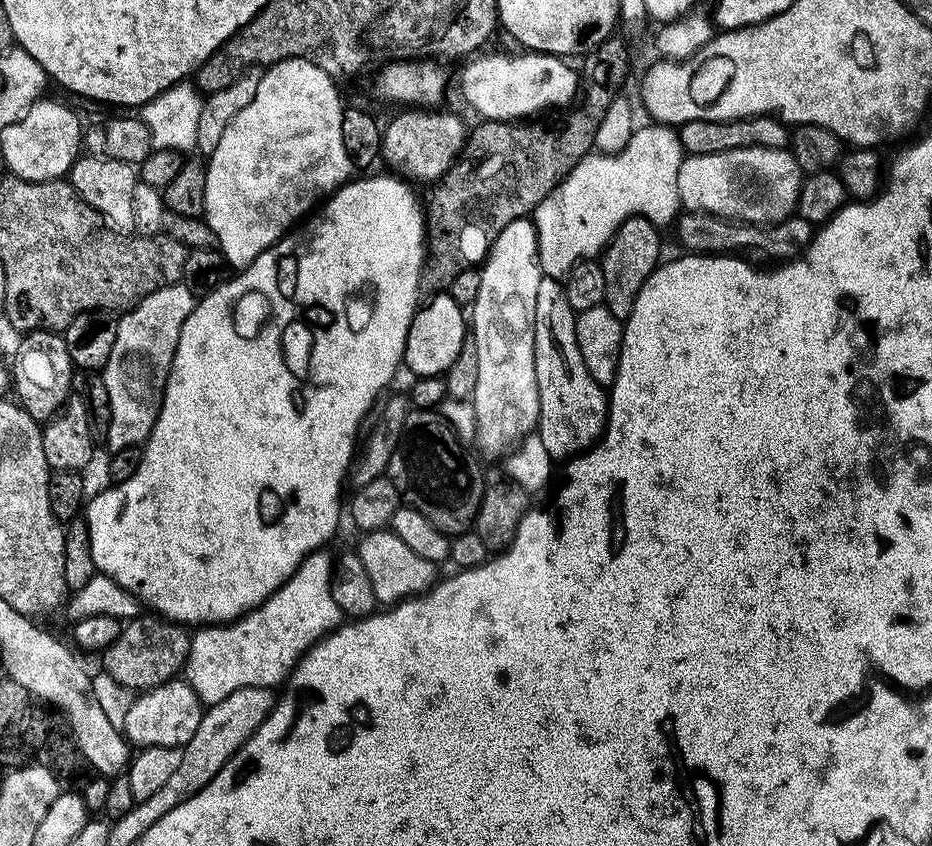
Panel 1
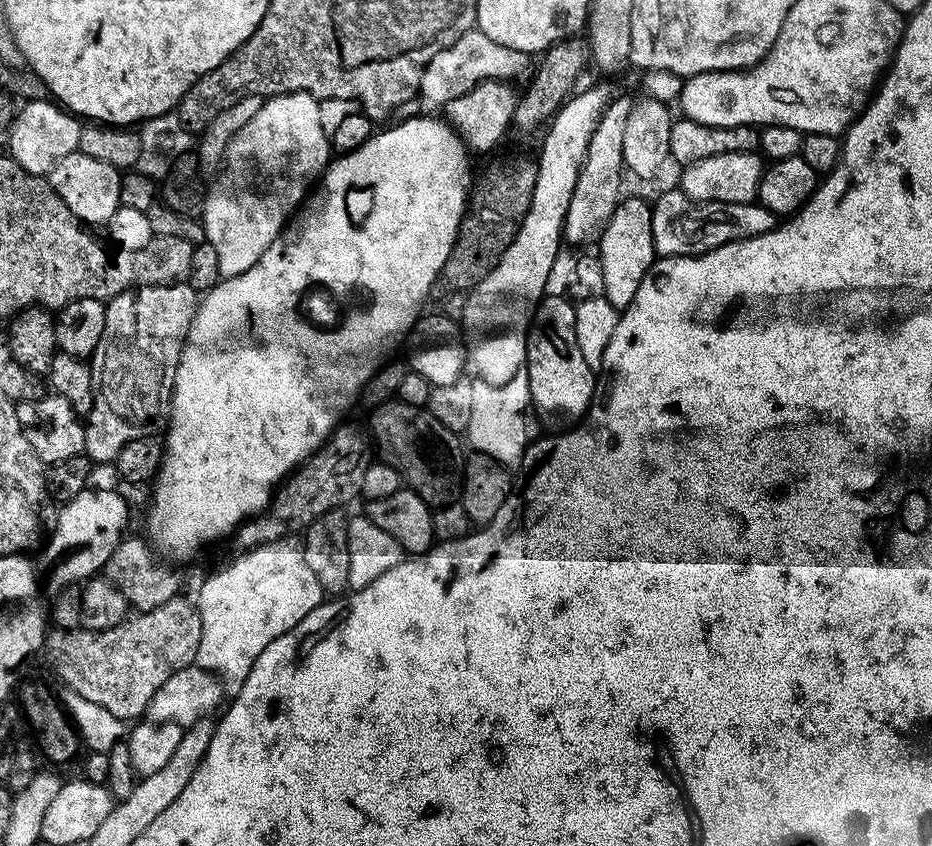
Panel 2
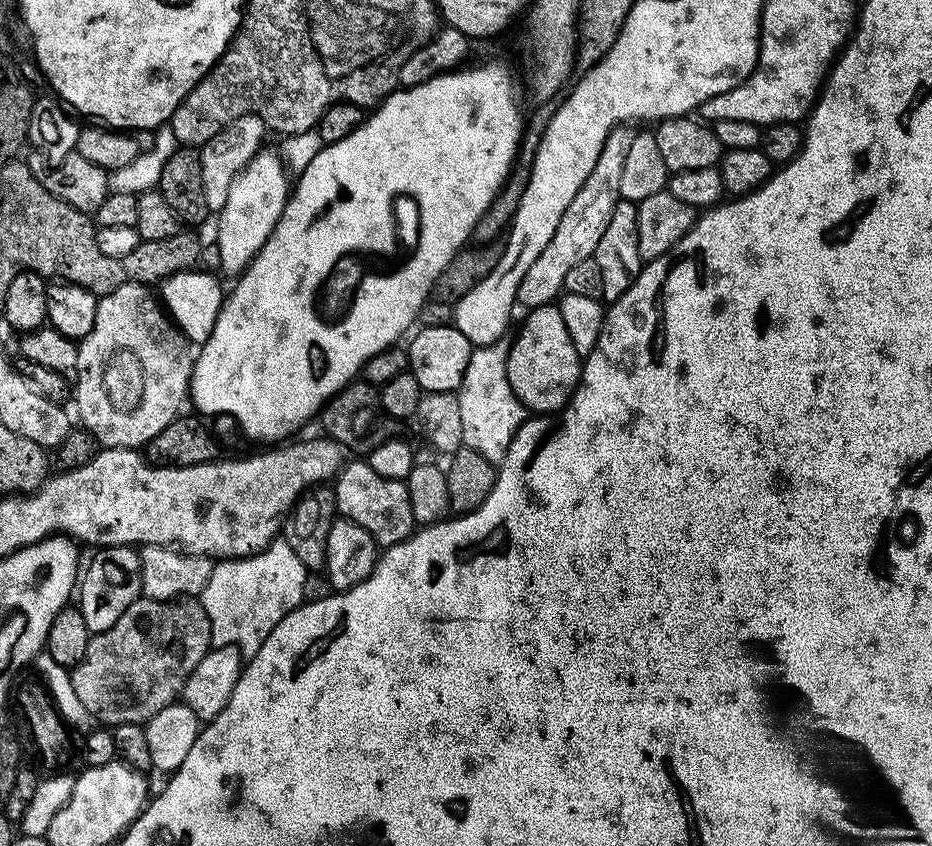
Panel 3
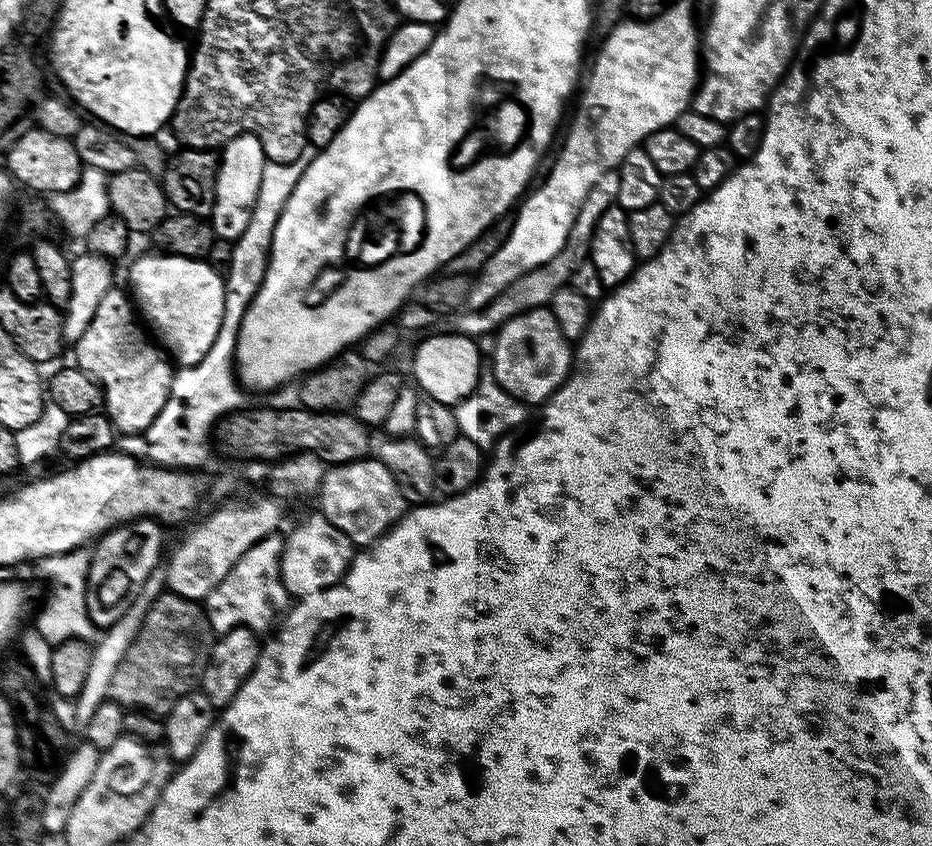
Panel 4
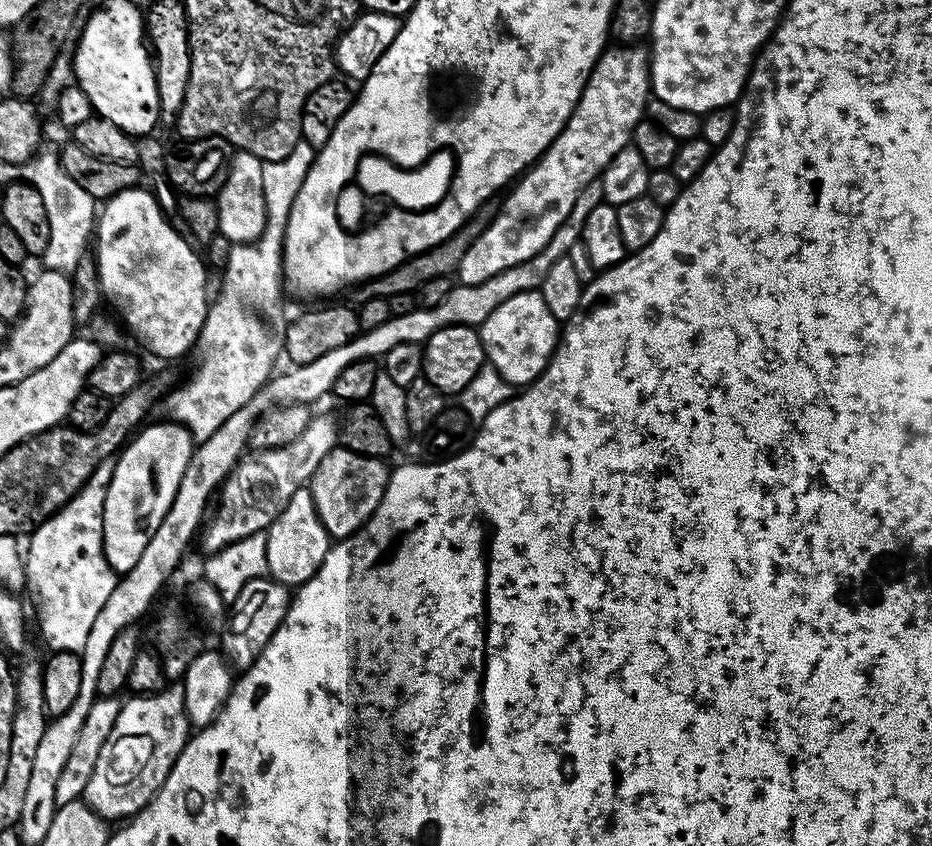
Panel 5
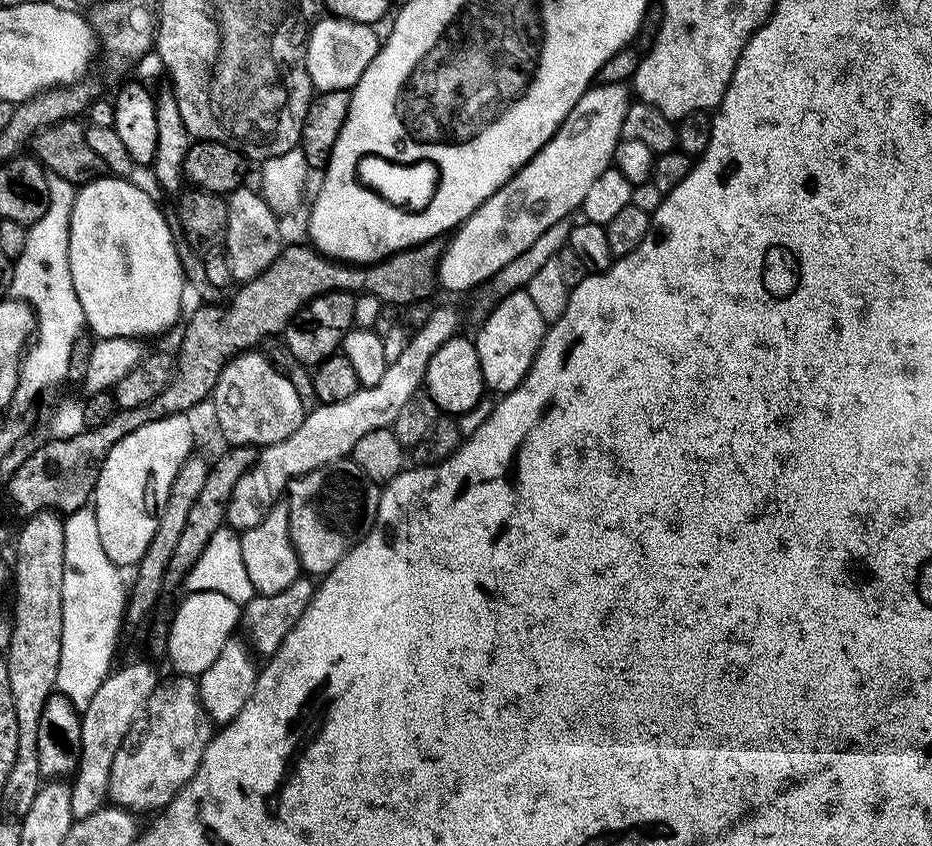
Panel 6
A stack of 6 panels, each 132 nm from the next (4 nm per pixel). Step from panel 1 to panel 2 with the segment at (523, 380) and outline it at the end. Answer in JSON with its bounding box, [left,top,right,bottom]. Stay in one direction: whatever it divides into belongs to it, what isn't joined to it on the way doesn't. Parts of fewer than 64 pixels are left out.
[462,88,610,384]

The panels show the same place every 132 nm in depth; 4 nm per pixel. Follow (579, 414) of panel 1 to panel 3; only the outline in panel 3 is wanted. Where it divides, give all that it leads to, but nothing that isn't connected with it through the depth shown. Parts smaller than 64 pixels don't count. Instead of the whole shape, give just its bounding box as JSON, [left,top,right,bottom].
[508,303,582,414]

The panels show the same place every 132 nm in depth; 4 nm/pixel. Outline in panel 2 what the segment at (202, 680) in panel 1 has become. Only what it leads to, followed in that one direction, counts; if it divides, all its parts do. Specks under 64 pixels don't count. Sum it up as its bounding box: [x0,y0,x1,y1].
[195,535,323,697]

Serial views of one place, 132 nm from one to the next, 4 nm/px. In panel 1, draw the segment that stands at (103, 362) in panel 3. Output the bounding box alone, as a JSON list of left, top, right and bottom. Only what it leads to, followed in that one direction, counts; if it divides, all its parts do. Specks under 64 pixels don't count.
[102,283,197,453]

